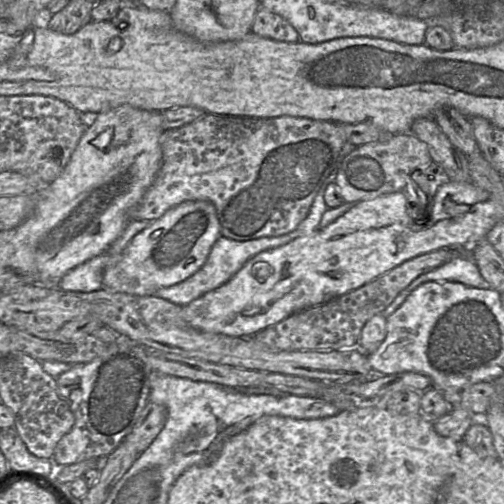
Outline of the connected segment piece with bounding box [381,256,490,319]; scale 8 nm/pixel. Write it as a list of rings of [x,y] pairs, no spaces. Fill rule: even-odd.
[[[459,256],[434,270],[418,276],[395,297],[381,314],[387,319],[403,304],[413,290],[429,281],[459,282],[480,289],[490,287],[488,282],[482,277],[473,259],[470,256]]]

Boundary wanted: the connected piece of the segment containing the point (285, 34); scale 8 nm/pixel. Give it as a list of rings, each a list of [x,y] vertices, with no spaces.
[[[260,7],[252,25],[254,34],[272,40],[288,43],[299,41],[296,29],[283,17]]]

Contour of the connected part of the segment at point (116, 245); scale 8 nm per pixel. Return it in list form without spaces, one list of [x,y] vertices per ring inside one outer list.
[[[131,220],[105,252],[69,270],[59,282],[58,289],[80,293],[102,289],[105,269],[121,256],[134,236],[149,224],[145,220]]]

